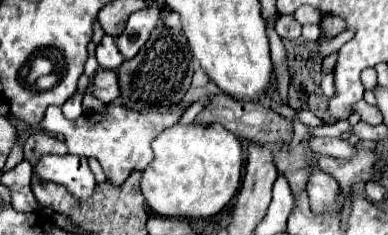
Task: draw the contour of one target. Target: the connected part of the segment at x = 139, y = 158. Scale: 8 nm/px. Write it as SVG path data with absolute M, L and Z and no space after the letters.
M107 105L105 109L87 115L81 115L75 121L69 121L63 117L61 107L47 109L39 129L47 133L63 133L67 141L67 149L71 155L85 155L95 157L105 175L107 181L113 185L123 185L123 181L133 171L143 171L151 163L151 141L167 127L175 125L183 115L183 109L171 109L171 111L129 111L121 105Z

